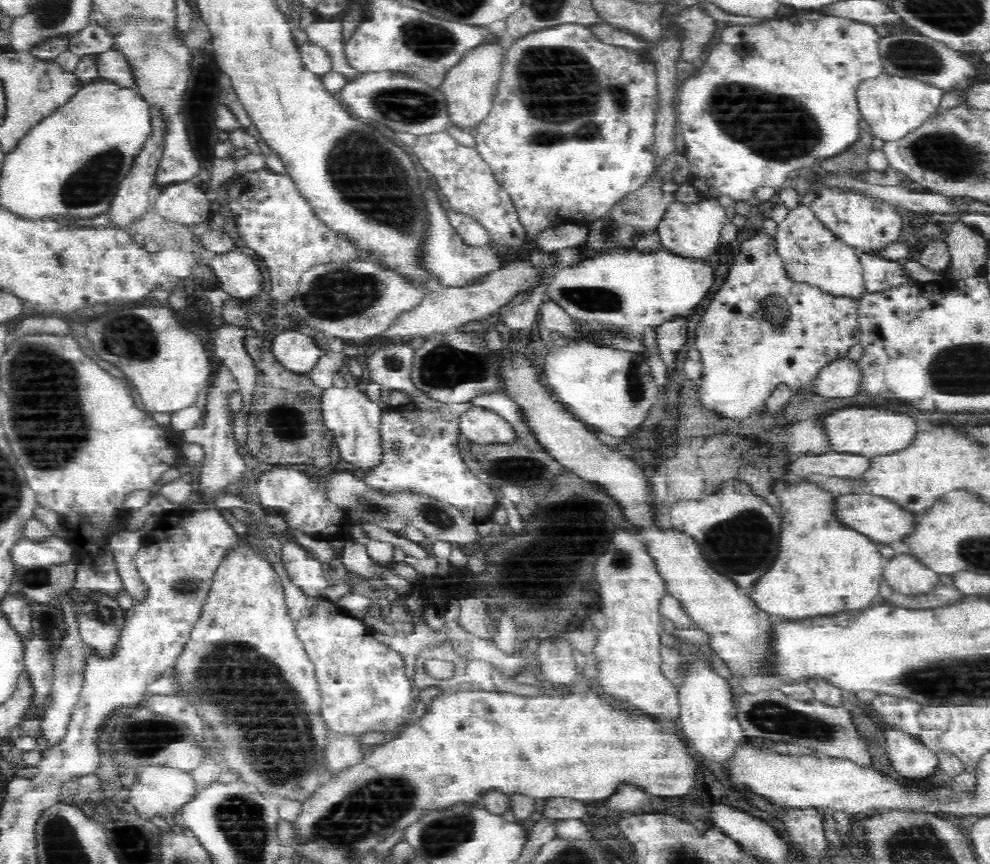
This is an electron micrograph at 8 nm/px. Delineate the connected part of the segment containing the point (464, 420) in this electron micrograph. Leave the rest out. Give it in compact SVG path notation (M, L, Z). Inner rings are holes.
M470 407L459 418L459 430L476 444L508 445L517 441L512 423L498 413Z

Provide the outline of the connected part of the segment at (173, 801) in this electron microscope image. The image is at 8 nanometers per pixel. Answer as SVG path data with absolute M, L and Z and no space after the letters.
M148 766L140 768L140 774L128 793L140 814L166 814L192 798L194 780L190 772L179 768Z

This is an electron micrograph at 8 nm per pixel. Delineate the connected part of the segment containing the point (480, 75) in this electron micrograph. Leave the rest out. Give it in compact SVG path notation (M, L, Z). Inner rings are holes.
M502 46L476 48L443 78L438 87L447 102L449 126L472 132L472 128L478 127L490 114L503 50Z

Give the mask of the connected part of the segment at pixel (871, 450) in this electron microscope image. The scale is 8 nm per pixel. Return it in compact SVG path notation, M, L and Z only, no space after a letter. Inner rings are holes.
M871 404L833 411L826 418L826 428L832 438L834 450L869 459L871 456L898 452L912 444L918 433L918 422L904 412Z

